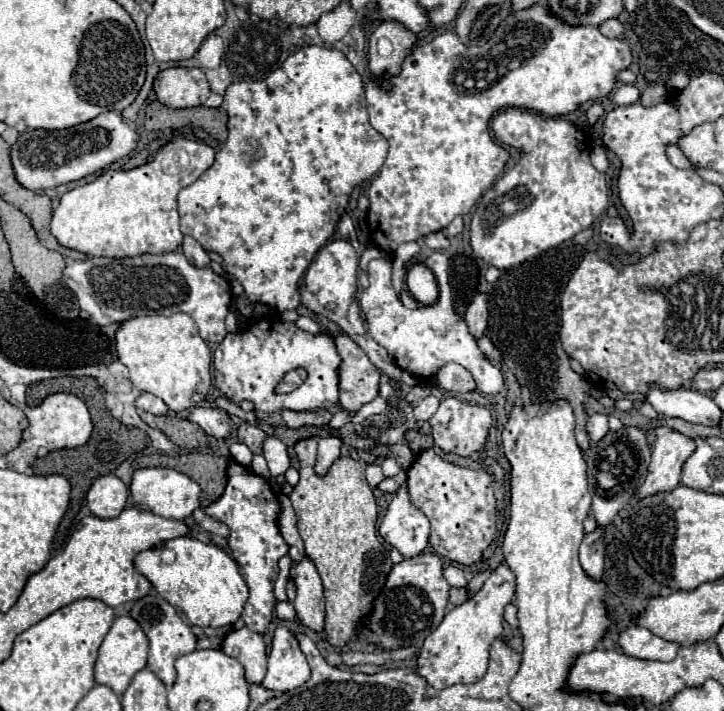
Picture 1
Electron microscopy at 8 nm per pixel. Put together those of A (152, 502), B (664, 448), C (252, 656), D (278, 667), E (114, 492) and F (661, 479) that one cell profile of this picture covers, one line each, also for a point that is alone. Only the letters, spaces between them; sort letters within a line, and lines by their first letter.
A
B F
C
D
E

